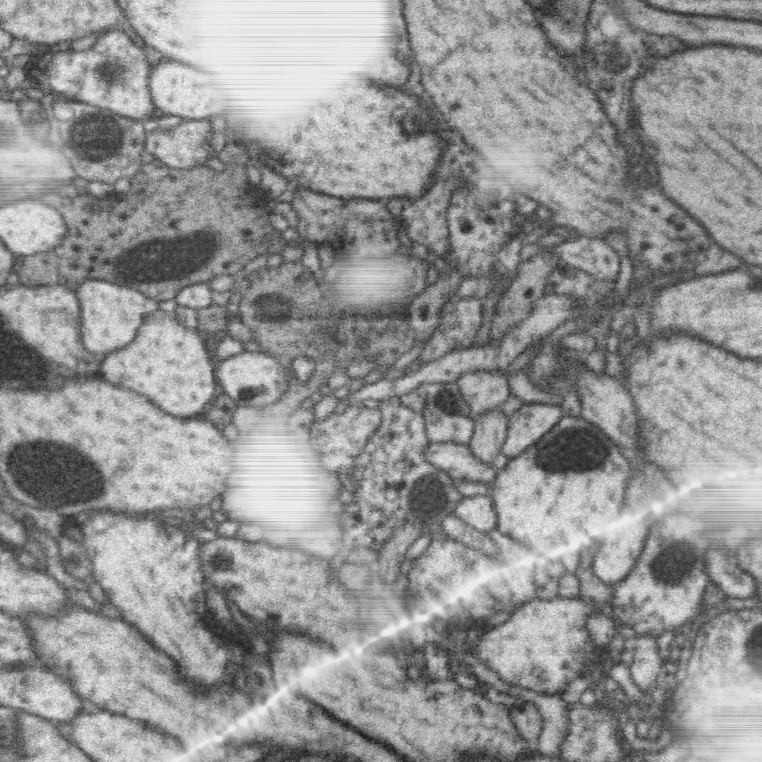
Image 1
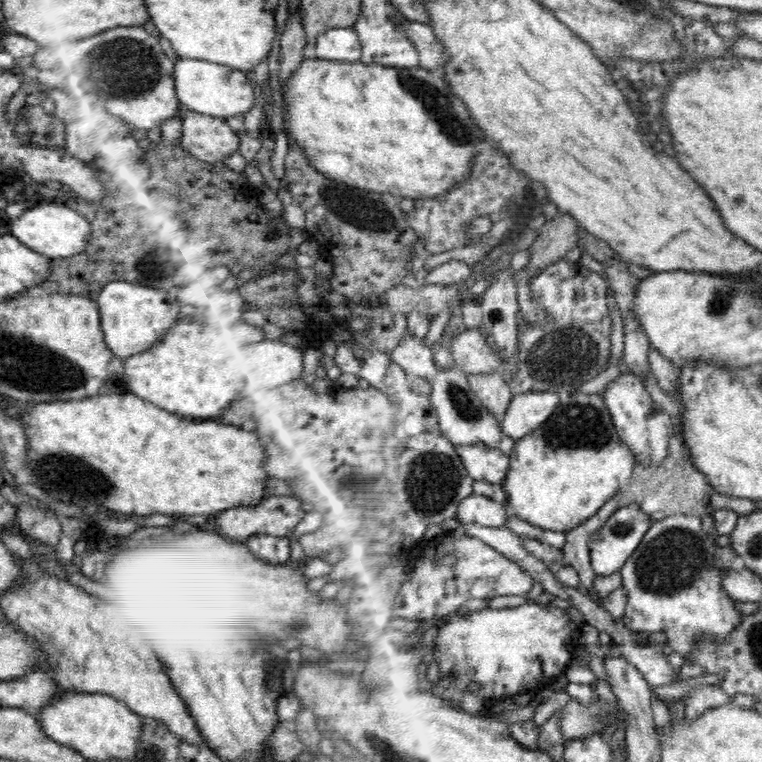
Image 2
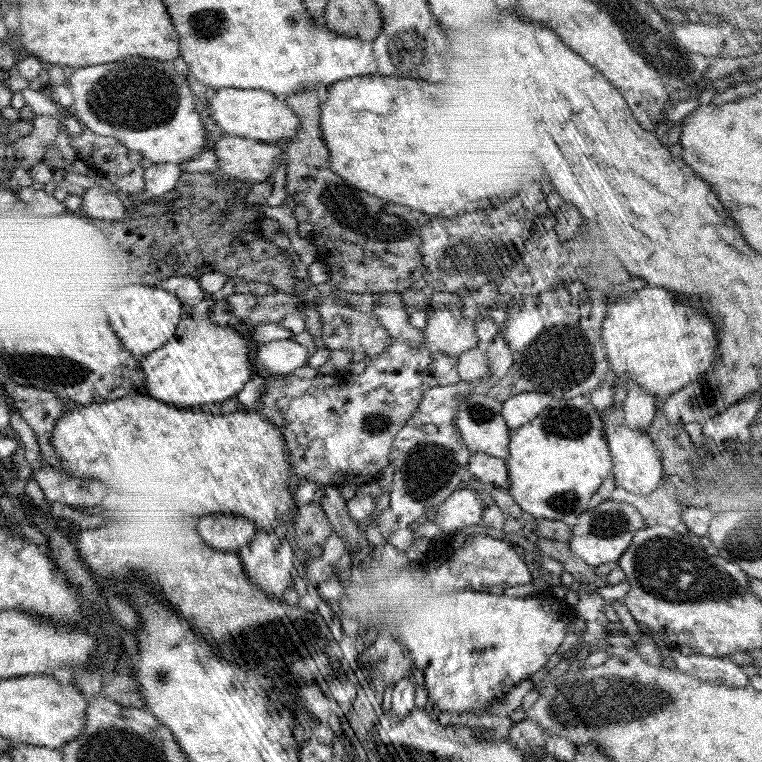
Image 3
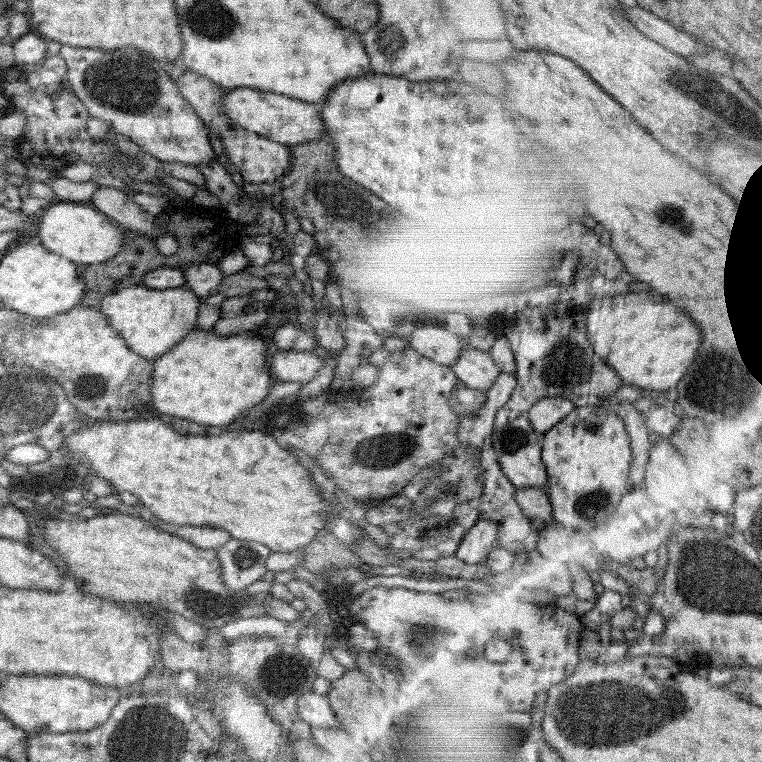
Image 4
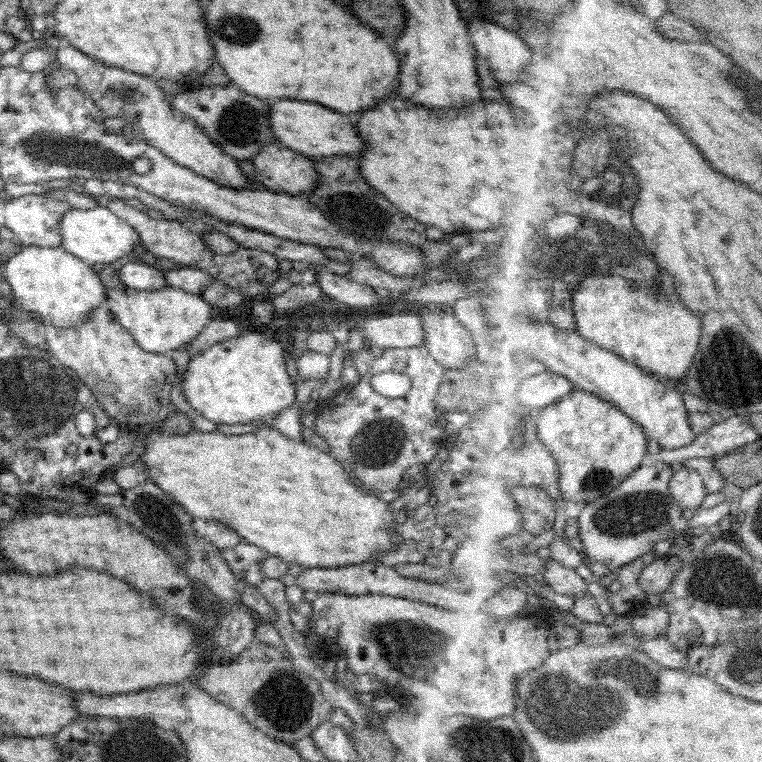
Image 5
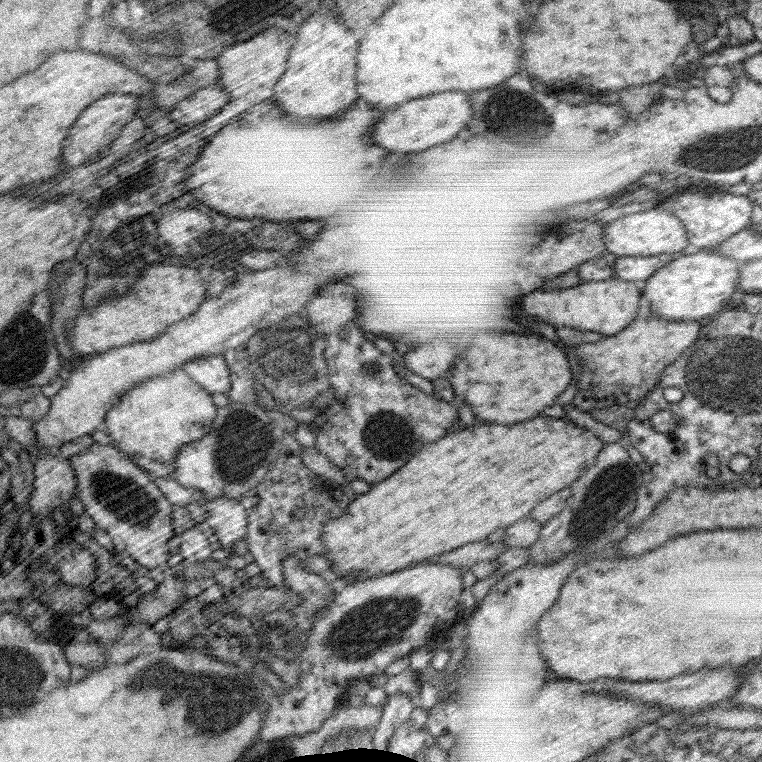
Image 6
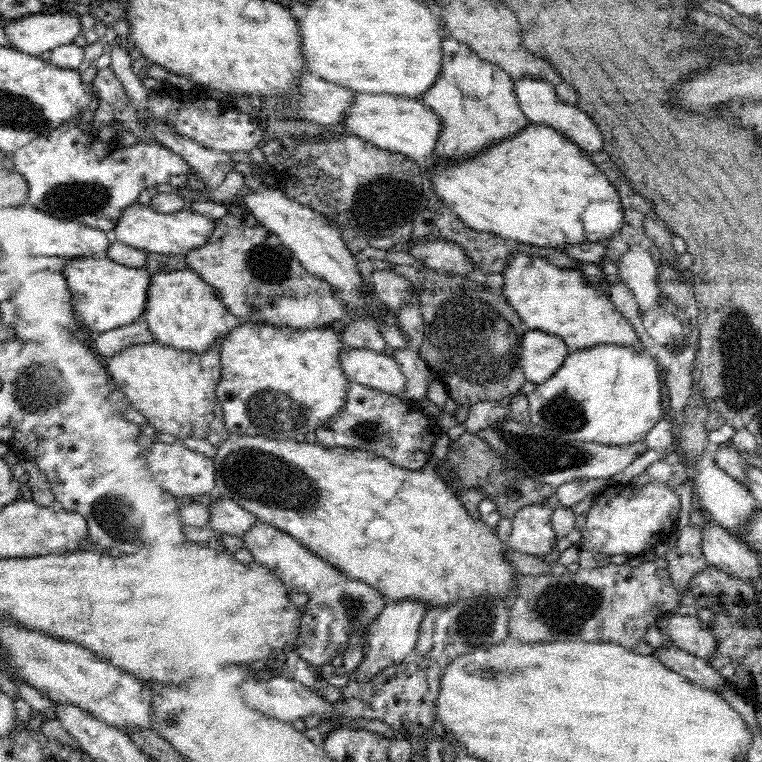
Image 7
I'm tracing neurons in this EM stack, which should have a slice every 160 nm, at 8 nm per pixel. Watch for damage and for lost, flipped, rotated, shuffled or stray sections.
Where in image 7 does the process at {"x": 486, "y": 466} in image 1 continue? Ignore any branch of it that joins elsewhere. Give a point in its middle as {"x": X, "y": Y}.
{"x": 532, "y": 533}

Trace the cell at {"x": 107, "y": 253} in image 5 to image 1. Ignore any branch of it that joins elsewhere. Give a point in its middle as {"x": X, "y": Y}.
{"x": 30, "y": 227}

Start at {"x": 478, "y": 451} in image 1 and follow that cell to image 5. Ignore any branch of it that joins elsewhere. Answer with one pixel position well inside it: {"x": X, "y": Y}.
{"x": 447, "y": 339}

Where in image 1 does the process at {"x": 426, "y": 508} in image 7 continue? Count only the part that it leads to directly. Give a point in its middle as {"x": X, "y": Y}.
{"x": 95, "y": 447}

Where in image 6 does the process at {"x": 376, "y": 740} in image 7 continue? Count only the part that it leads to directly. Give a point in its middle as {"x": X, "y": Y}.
{"x": 409, "y": 737}

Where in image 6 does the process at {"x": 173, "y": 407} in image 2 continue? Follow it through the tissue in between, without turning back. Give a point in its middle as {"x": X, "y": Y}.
{"x": 518, "y": 376}

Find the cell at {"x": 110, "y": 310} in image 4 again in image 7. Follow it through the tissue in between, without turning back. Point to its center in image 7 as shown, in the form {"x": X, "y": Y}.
{"x": 183, "y": 312}

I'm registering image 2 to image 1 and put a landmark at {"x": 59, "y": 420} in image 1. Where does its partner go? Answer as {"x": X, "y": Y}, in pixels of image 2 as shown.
{"x": 68, "y": 423}

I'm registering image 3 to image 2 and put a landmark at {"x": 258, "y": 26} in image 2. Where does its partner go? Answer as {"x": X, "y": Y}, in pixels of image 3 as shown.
{"x": 270, "y": 42}

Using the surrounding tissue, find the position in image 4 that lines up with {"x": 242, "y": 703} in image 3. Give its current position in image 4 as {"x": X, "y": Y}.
{"x": 231, "y": 655}

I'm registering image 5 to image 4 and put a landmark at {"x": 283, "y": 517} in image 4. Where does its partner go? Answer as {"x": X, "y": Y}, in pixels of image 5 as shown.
{"x": 298, "y": 518}

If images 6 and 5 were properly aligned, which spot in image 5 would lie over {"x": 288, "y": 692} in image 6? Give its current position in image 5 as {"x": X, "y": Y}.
{"x": 464, "y": 681}

